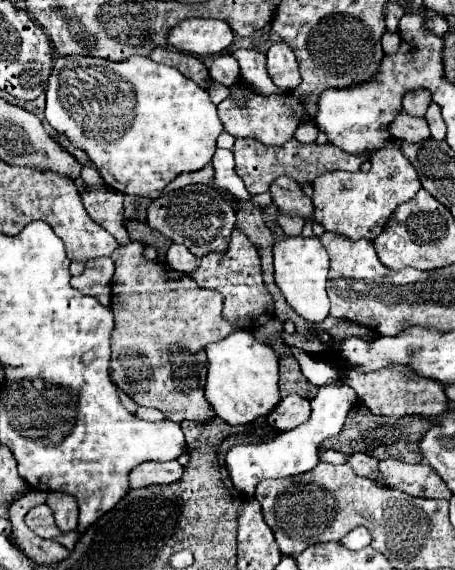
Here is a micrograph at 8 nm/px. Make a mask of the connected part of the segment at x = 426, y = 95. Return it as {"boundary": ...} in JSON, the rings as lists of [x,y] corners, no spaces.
{"boundary":[[[411,90],[403,96],[403,110],[411,116],[425,116],[425,110],[431,102],[431,92],[427,90]]]}

